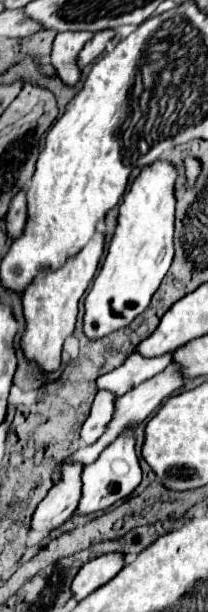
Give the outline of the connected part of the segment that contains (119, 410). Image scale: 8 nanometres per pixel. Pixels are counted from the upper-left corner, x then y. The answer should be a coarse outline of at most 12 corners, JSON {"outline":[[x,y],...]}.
{"outline":[[171,363],[159,375],[115,401],[115,417],[93,445],[77,449],[55,467],[89,465],[123,431],[133,431],[185,385]]}

